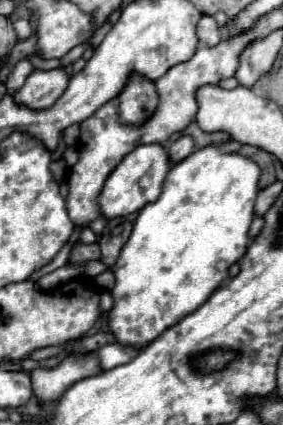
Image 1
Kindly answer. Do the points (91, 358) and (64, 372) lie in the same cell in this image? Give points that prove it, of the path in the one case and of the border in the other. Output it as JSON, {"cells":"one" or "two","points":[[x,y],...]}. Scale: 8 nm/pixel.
{"cells":"one","points":[[77,366]]}

